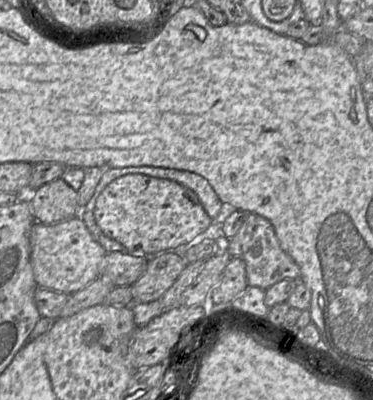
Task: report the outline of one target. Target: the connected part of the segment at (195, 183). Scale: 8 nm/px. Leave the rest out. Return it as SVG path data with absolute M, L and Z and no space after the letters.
M139 166L139 172L130 172L130 174L133 173L178 182L196 193L211 219L215 218L220 212L222 202L209 182L199 174L185 170L154 166Z

